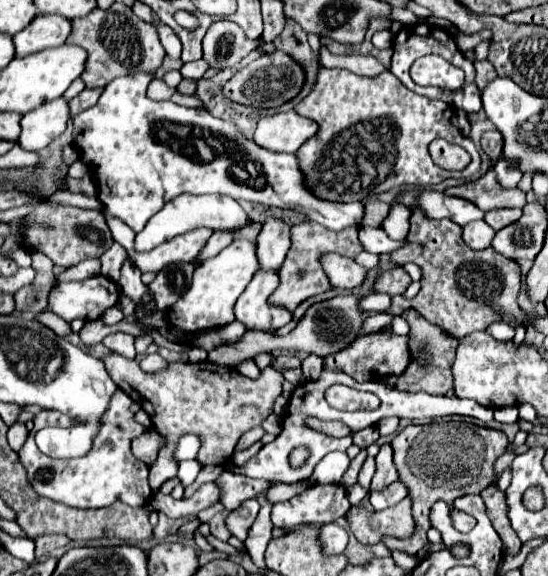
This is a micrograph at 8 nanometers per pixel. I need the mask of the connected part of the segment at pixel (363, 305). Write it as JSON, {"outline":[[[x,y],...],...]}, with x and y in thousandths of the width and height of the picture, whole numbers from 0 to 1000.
{"outline":[[[679,510],[679,514],[664,517],[664,521],[657,521],[657,528],[653,528],[653,535],[661,542],[672,542],[672,538],[701,542],[708,531],[712,531],[712,514],[708,510]]]}

